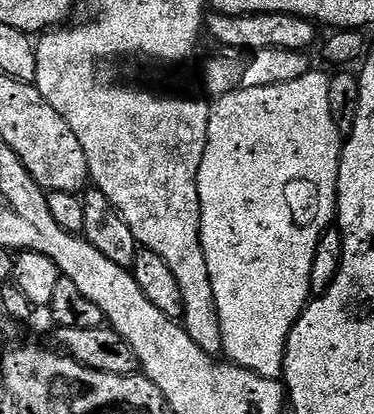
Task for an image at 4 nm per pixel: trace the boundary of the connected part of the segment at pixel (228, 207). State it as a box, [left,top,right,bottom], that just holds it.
[199,69,344,380]

